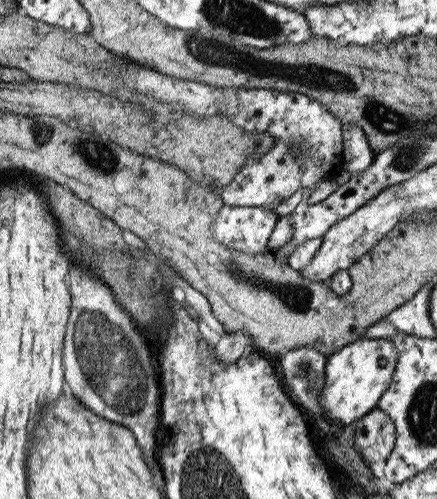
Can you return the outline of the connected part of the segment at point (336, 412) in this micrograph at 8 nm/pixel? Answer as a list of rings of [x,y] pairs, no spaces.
[[[364,336],[328,356],[325,386],[319,399],[326,419],[352,427],[355,420],[366,417],[372,409],[376,409],[378,400],[392,381],[398,358],[398,351],[387,339],[368,339]]]

